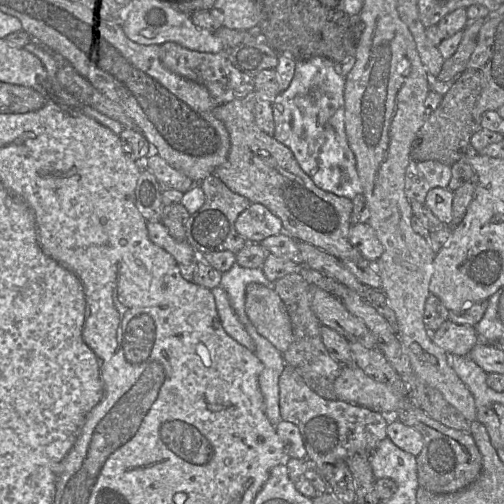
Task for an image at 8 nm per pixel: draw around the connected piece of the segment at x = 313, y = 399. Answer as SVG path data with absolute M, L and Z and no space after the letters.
M290 365L285 366L279 378L279 407L282 419L298 426L307 451L306 459L311 459L316 463L320 474L328 484L337 462L346 461L348 457L357 453L371 454L379 442L388 437L388 417L393 417L350 402L321 397L304 382L300 374Z

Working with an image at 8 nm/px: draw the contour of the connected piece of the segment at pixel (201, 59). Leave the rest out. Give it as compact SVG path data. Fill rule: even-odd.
M166 42L160 45L160 59L170 71L204 86L217 105L243 98L254 91L254 77L233 66L228 49L218 53L204 53L189 50L174 42Z

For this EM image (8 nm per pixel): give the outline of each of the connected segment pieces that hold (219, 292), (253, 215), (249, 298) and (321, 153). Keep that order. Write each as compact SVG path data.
M221 287L211 289L217 311L225 331L241 345L255 353L255 343L234 312L226 291Z
M251 203L241 213L235 222L235 228L248 242L257 243L283 232L281 219L260 203Z
M259 283L246 288L245 310L258 333L284 353L293 342L291 317L285 303L274 290Z
M324 57L296 62L289 87L271 104L275 123L273 137L292 151L317 187L352 200L363 192L363 187L345 133L345 77L340 74L340 66Z

